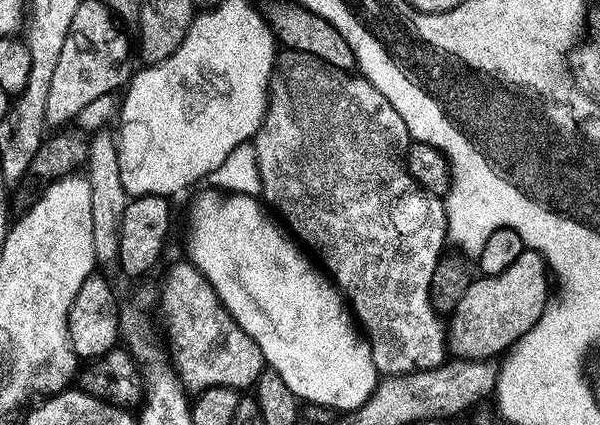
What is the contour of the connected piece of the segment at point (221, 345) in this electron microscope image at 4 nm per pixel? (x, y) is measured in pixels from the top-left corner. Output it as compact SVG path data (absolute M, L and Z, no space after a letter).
M182 260L183 262L175 262L167 270L167 275L163 278L163 287L157 290L157 308L159 306L159 314L167 321L167 334L171 337L171 348L169 347L169 361L176 374L179 375L179 381L183 383L184 387L191 392L202 392L213 388L214 386L231 386L232 384L239 384L235 382L248 382L254 384L258 381L260 374L265 369L263 361L263 353L261 348L257 348L257 344L250 338L247 333L237 324L237 320L233 320L233 316L223 306L223 302L217 296L217 292L209 284L209 280L204 277L202 273L192 266L190 261Z

